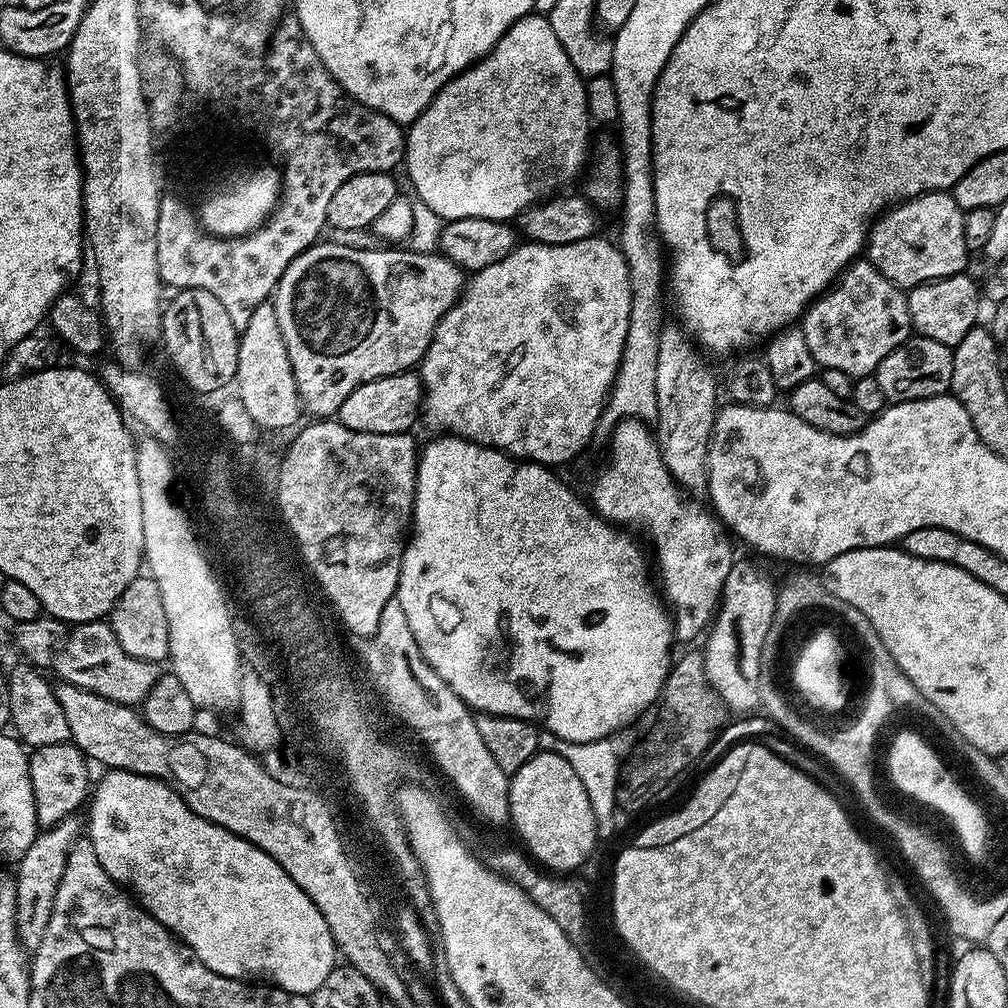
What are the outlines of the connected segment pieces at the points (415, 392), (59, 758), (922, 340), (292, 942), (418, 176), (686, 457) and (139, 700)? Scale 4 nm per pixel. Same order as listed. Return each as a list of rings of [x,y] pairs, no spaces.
[[[415,371],[399,372],[396,376],[374,378],[374,382],[366,382],[354,390],[346,402],[336,411],[335,419],[350,430],[358,430],[366,434],[398,434],[407,432],[413,426],[416,415],[421,415],[424,403],[424,386],[420,383]]]
[[[59,744],[58,746],[42,746],[35,749],[28,757],[28,777],[34,790],[34,810],[36,823],[41,829],[52,828],[62,818],[73,815],[80,803],[87,801],[90,796],[90,780],[88,784],[89,761],[75,744]]]
[[[913,334],[905,344],[898,346],[898,350],[882,358],[874,375],[878,386],[882,386],[882,394],[886,394],[888,401],[894,404],[943,396],[951,389],[954,378],[952,349],[942,342],[934,342],[934,338]]]
[[[108,770],[103,773],[105,776],[100,781],[95,781],[94,791],[90,796],[92,813],[86,816],[86,836],[94,846],[94,854],[98,854],[98,862],[102,862],[102,870],[110,874],[110,878],[115,884],[123,886],[138,901],[145,912],[155,918],[162,926],[166,926],[169,932],[176,939],[190,950],[202,961],[214,974],[222,974],[226,978],[235,980],[247,980],[249,982],[267,982],[275,987],[284,988],[287,992],[297,992],[299,996],[308,996],[316,992],[322,982],[326,982],[326,974],[330,974],[338,964],[338,949],[330,930],[326,926],[326,918],[310,902],[310,898],[288,877],[286,870],[274,862],[256,844],[251,844],[249,840],[243,840],[240,836],[235,836],[230,830],[226,830],[220,824],[210,822],[202,818],[194,810],[186,806],[186,802],[176,793],[176,789],[169,786],[165,781],[155,780],[153,776],[139,776],[133,772],[118,772]]]
[[[529,14],[529,15],[527,15],[527,16],[523,16],[523,18],[522,18],[522,19],[521,19],[521,20],[519,20],[519,21],[518,21],[518,22],[514,22],[514,26],[510,26],[510,30],[506,30],[506,34],[502,34],[502,38],[498,38],[498,42],[497,42],[497,43],[496,43],[496,44],[495,44],[495,46],[493,46],[493,47],[492,47],[492,49],[491,49],[491,50],[490,50],[490,51],[488,51],[488,55],[486,55],[486,56],[483,56],[483,57],[482,57],[482,59],[480,59],[480,60],[479,60],[479,62],[478,62],[478,63],[477,63],[477,64],[474,64],[474,65],[472,65],[472,67],[470,67],[470,68],[468,68],[468,69],[466,69],[466,70],[465,70],[465,71],[464,71],[464,72],[459,72],[459,73],[458,73],[458,75],[456,75],[456,76],[455,76],[455,77],[454,77],[454,78],[453,78],[453,80],[452,80],[452,81],[451,81],[451,82],[450,82],[450,83],[448,83],[448,84],[447,84],[447,85],[446,85],[446,86],[442,86],[442,90],[441,90],[441,91],[440,91],[440,92],[438,92],[438,93],[437,93],[437,94],[436,94],[436,96],[435,96],[435,98],[433,98],[433,100],[432,100],[432,101],[431,101],[431,102],[430,102],[430,106],[426,106],[426,110],[425,110],[425,111],[424,111],[424,113],[423,113],[423,114],[422,114],[422,115],[420,115],[420,116],[419,116],[419,117],[418,117],[418,118],[417,118],[417,119],[416,119],[416,121],[415,121],[415,122],[414,122],[414,123],[412,123],[412,125],[411,125],[411,126],[410,126],[410,127],[409,127],[409,128],[408,128],[408,129],[407,129],[407,132],[406,132],[406,168],[407,168],[407,164],[408,164],[408,176],[409,176],[409,178],[410,178],[410,179],[412,179],[412,188],[413,188],[413,190],[414,190],[414,191],[416,191],[416,193],[414,193],[414,196],[415,196],[415,199],[418,199],[418,200],[421,200],[421,201],[422,201],[422,202],[426,202],[426,206],[430,206],[430,210],[434,210],[434,214],[438,214],[438,215],[439,215],[439,216],[440,216],[440,219],[441,219],[441,220],[443,220],[443,221],[445,221],[445,222],[447,222],[447,221],[450,221],[450,220],[457,220],[457,219],[458,219],[458,218],[478,218],[478,217],[479,217],[479,216],[481,216],[481,217],[482,217],[482,218],[490,218],[490,219],[491,219],[491,220],[503,220],[503,221],[505,221],[505,222],[512,222],[512,221],[515,221],[515,220],[516,220],[516,219],[517,219],[517,217],[519,217],[519,215],[520,215],[520,213],[522,213],[522,212],[524,212],[524,211],[525,211],[525,210],[527,210],[527,208],[530,208],[530,207],[532,207],[532,205],[533,205],[533,204],[535,204],[535,203],[537,203],[537,202],[540,202],[540,201],[543,201],[543,200],[544,200],[544,199],[545,199],[545,198],[548,198],[548,197],[551,197],[551,196],[552,196],[552,195],[553,195],[553,194],[556,194],[556,193],[559,193],[559,192],[560,192],[560,191],[561,191],[561,190],[564,190],[564,189],[560,189],[560,190],[559,190],[559,188],[564,188],[564,187],[566,187],[566,186],[567,186],[567,184],[568,184],[568,183],[570,183],[570,182],[571,182],[571,180],[572,180],[572,179],[574,179],[574,178],[575,178],[575,176],[576,176],[576,175],[578,175],[578,174],[579,174],[579,172],[580,172],[580,167],[582,167],[582,166],[583,166],[583,164],[584,164],[584,159],[586,159],[586,158],[587,158],[587,156],[588,156],[588,159],[589,159],[589,156],[590,156],[590,144],[589,144],[589,148],[588,148],[588,124],[589,124],[589,125],[590,125],[590,117],[589,117],[589,112],[588,112],[588,106],[587,106],[587,90],[586,90],[586,88],[585,88],[585,83],[586,83],[586,80],[585,80],[585,77],[582,77],[582,76],[580,76],[580,75],[579,75],[579,74],[578,74],[578,70],[574,70],[574,66],[573,66],[573,65],[572,65],[572,63],[571,63],[571,62],[570,62],[570,58],[566,58],[566,50],[562,50],[562,42],[558,42],[558,38],[557,38],[557,36],[556,36],[556,35],[555,35],[555,34],[554,34],[554,26],[550,26],[550,22],[549,22],[549,21],[548,21],[548,18],[547,18],[547,15],[537,15],[537,14]]]
[[[665,325],[658,346],[657,399],[658,418],[654,435],[676,483],[687,491],[703,493],[708,485],[708,450],[713,423],[718,411],[718,380],[700,356],[699,347],[679,326]]]
[[[103,619],[92,620],[89,624],[77,624],[67,633],[63,644],[57,650],[52,659],[51,671],[60,675],[59,679],[66,684],[73,684],[82,690],[90,690],[102,698],[110,698],[110,702],[118,702],[129,706],[143,705],[144,700],[150,694],[150,690],[158,682],[162,675],[162,668],[155,660],[139,660],[126,650],[122,650],[122,642],[114,634],[111,623]]]

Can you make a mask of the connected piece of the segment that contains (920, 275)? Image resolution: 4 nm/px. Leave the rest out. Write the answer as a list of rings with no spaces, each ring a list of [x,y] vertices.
[[[951,191],[923,192],[921,196],[913,196],[901,200],[899,204],[889,207],[873,223],[866,241],[866,256],[880,273],[890,282],[894,282],[900,288],[911,290],[931,280],[941,280],[951,276],[959,276],[970,259],[970,253],[966,246],[966,237],[962,230],[964,225],[963,208],[954,202]]]

